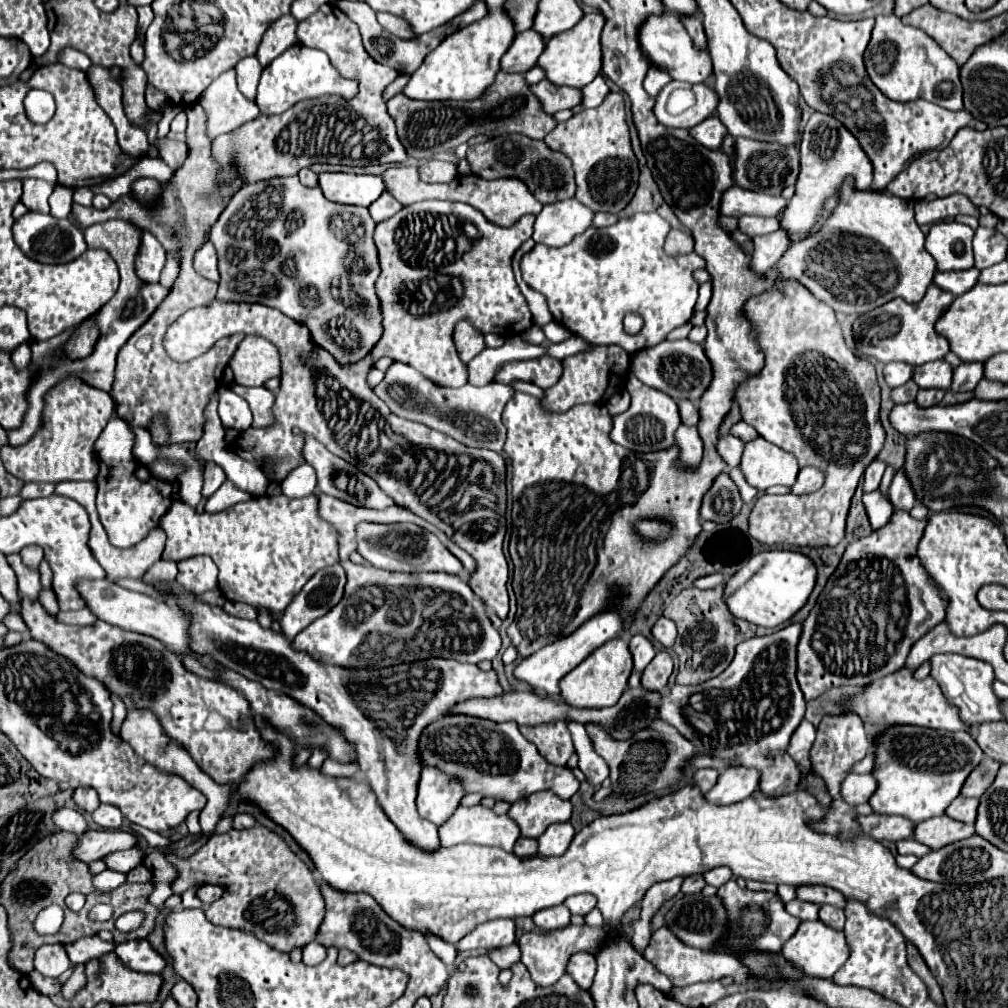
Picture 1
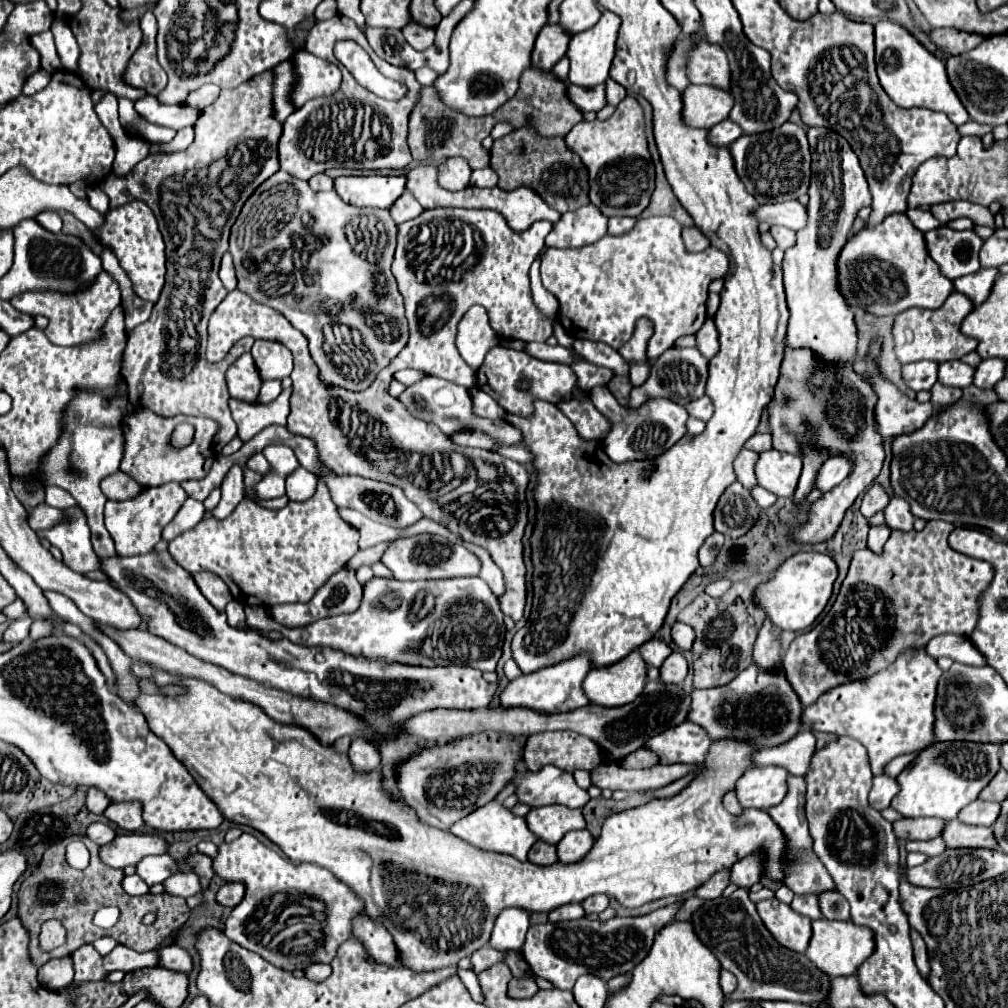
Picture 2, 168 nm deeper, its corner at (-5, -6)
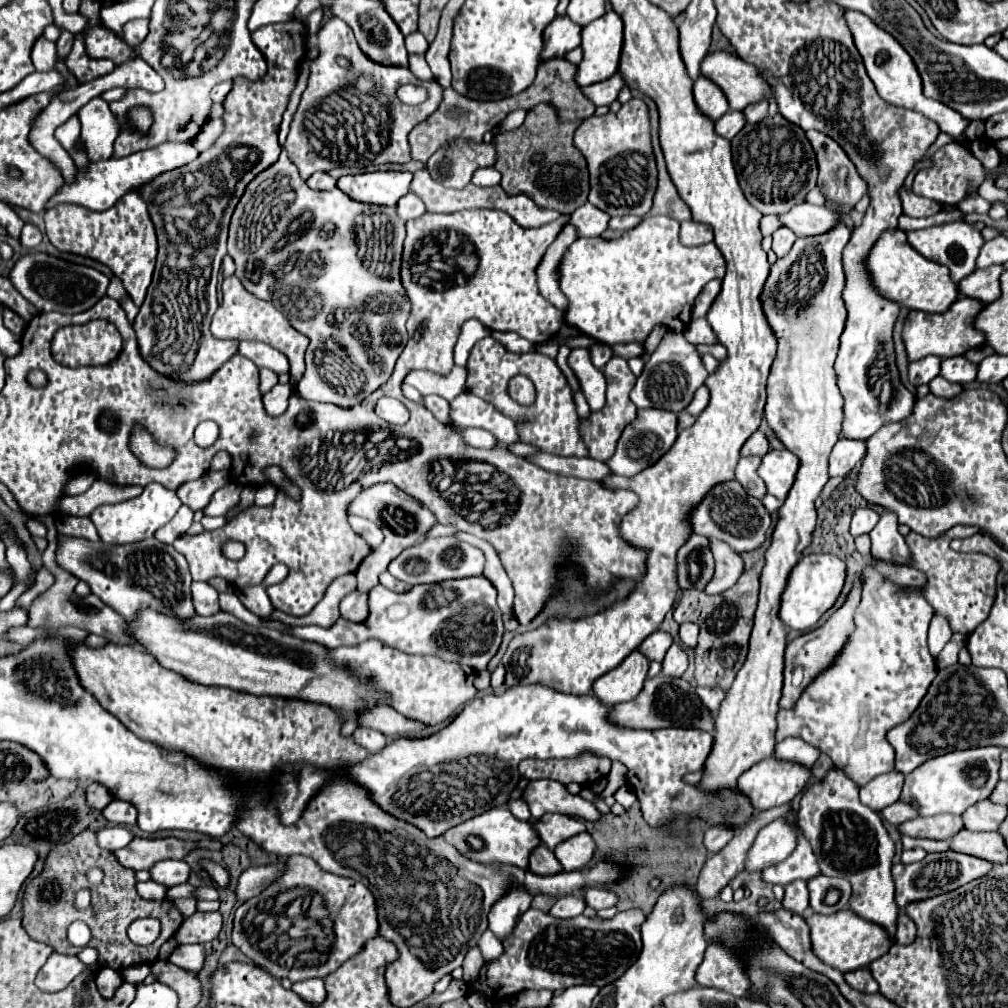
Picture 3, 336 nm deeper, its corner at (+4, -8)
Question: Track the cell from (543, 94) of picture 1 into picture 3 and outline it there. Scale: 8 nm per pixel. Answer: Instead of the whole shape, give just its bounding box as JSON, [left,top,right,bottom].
[582,73,626,105]

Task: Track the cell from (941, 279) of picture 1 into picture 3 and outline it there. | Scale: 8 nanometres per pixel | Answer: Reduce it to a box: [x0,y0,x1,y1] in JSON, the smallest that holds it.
[958,265,1004,303]

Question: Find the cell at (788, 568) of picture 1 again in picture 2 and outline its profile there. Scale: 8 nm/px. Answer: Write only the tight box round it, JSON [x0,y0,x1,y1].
[755,551,837,631]

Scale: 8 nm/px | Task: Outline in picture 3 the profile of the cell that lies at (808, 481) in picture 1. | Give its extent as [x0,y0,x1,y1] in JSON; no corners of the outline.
[830,439,866,477]

